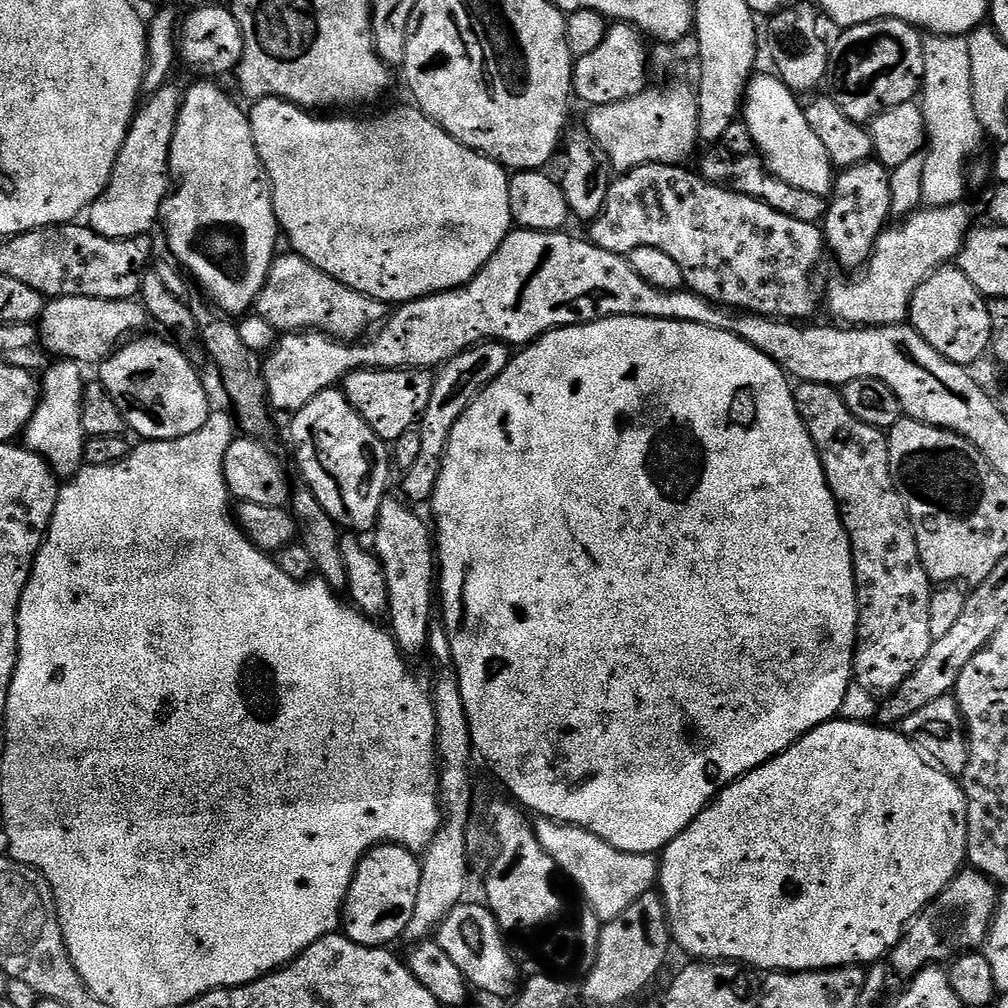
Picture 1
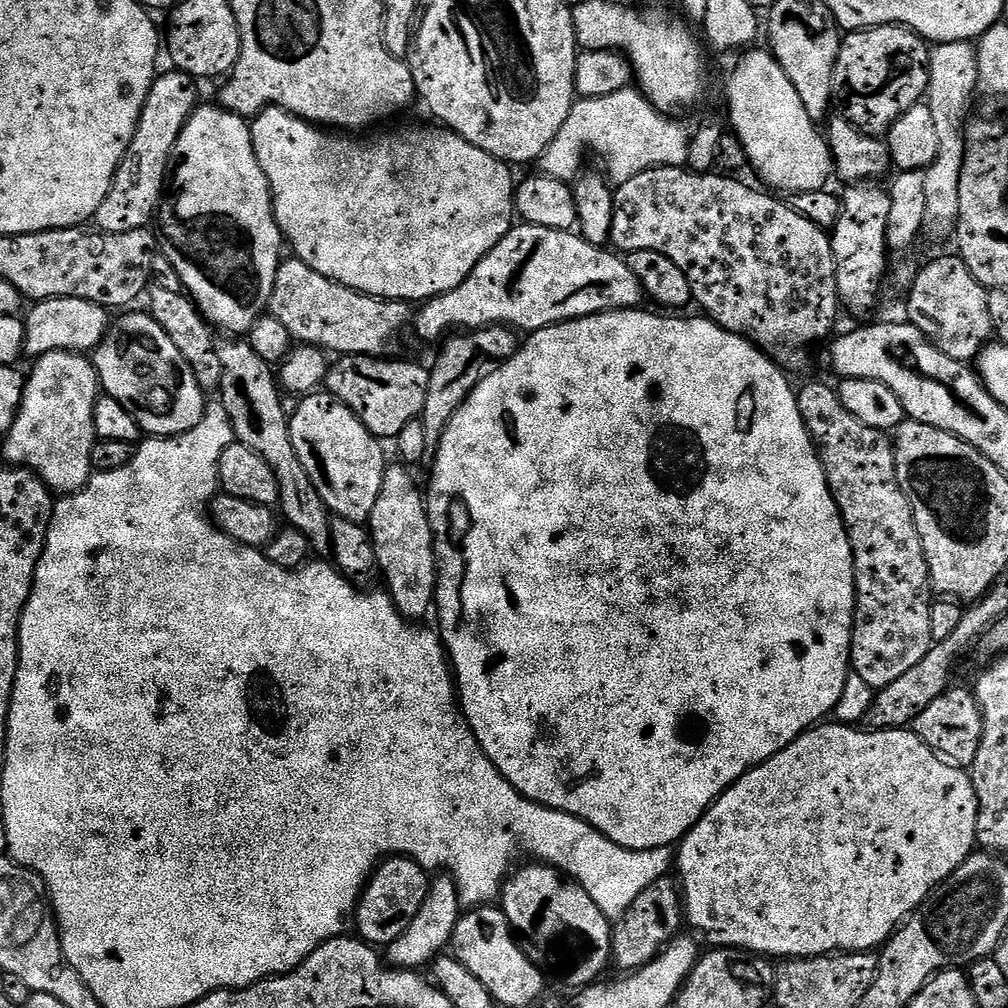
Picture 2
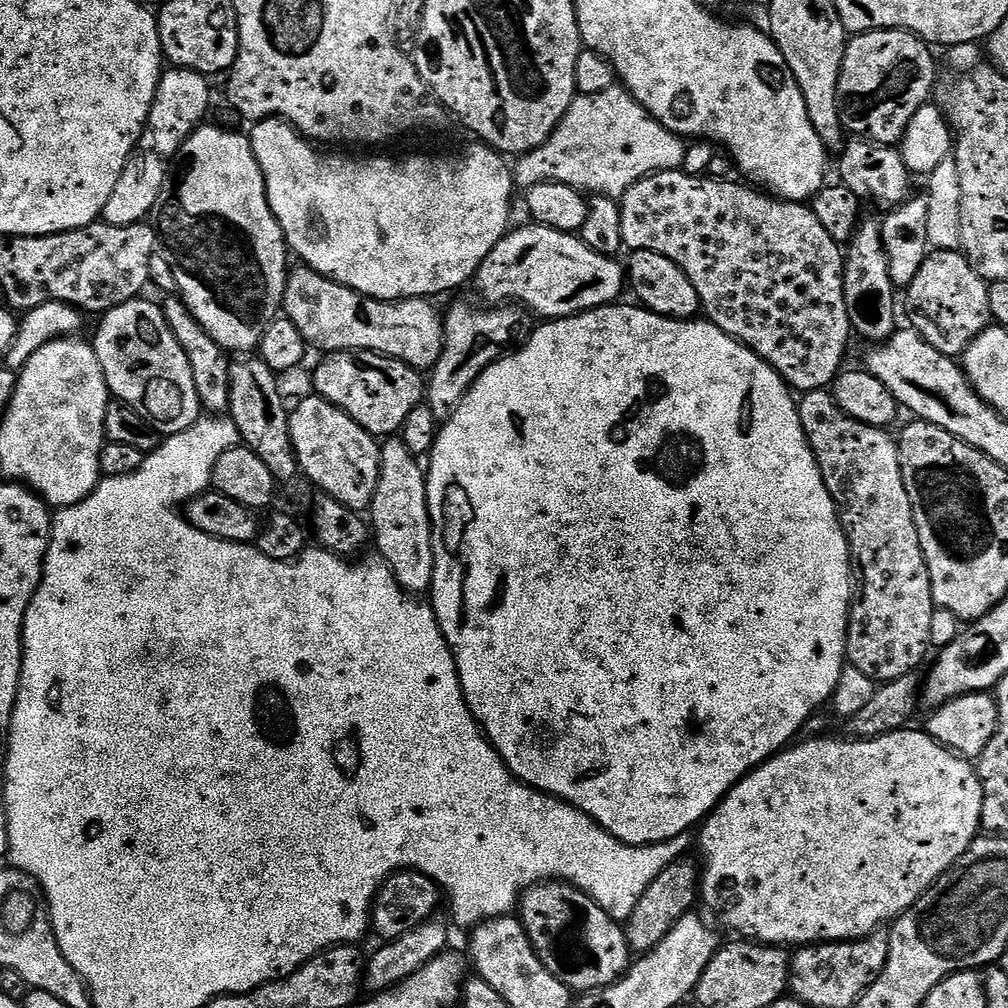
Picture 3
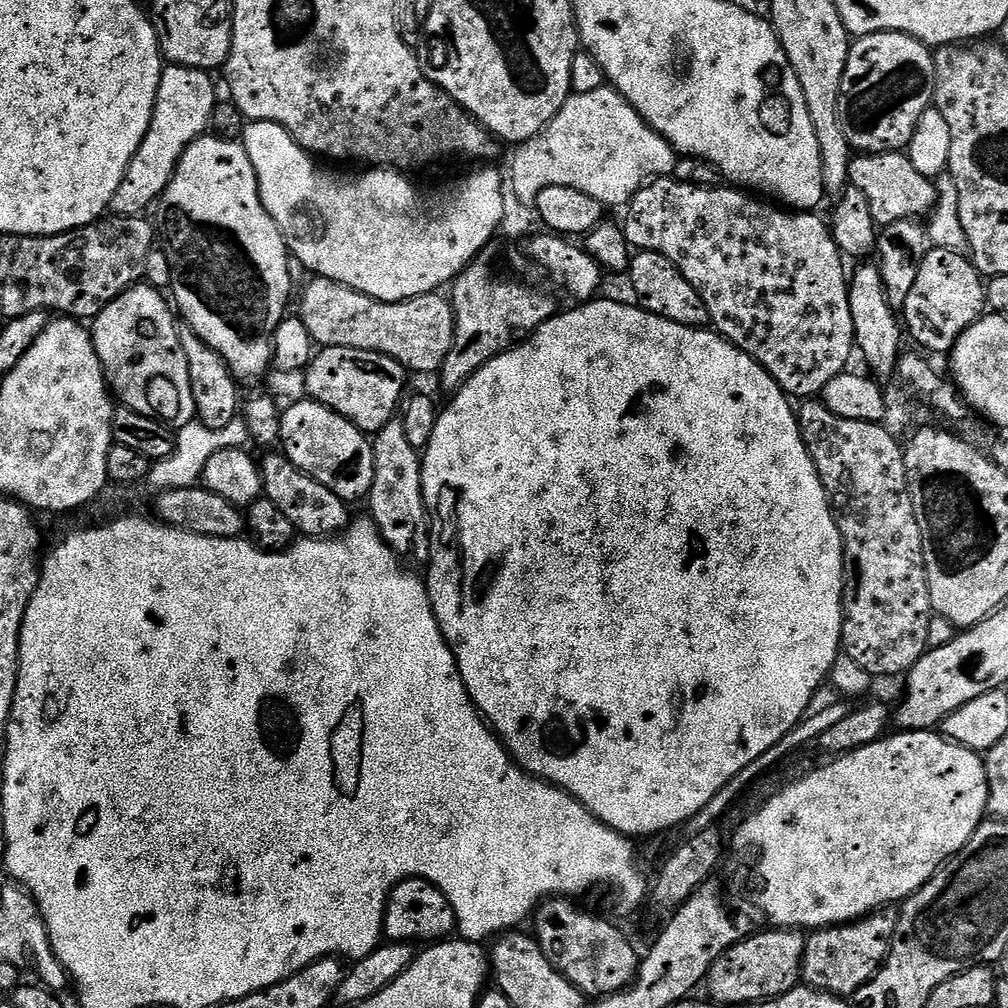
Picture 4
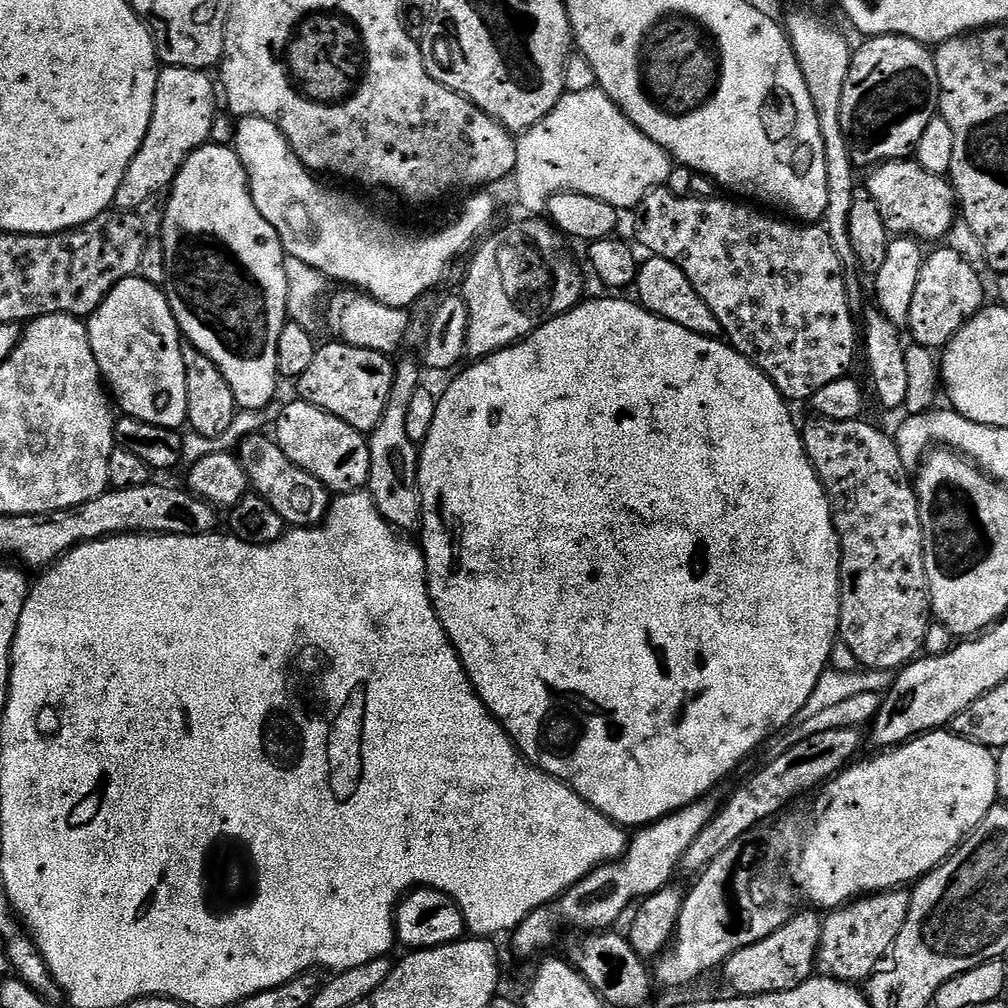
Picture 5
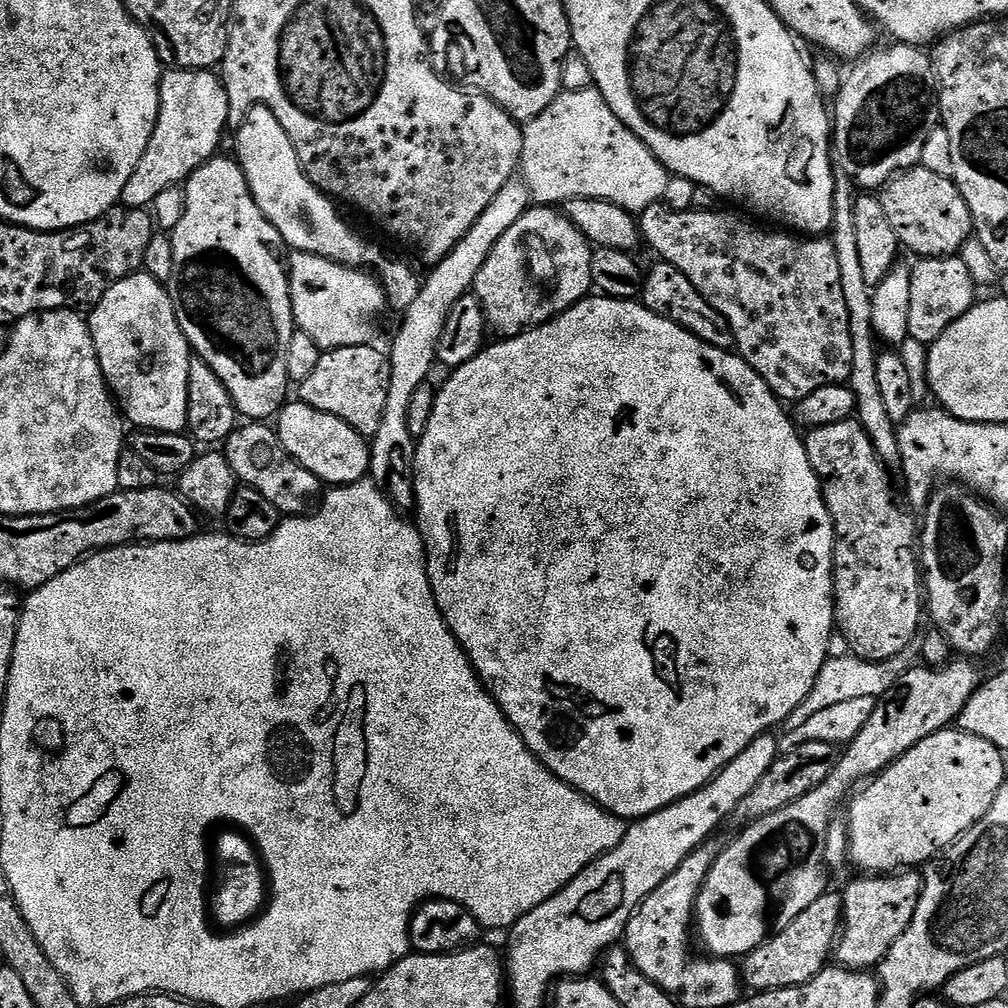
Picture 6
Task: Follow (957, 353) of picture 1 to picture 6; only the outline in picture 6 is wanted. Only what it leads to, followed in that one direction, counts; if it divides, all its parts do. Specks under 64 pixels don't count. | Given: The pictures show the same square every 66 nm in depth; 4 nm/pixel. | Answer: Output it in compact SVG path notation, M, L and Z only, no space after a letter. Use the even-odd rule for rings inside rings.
M926 256L911 265L910 274L910 330L908 338L930 346L966 310L977 303L978 286L966 270L966 262L959 256Z

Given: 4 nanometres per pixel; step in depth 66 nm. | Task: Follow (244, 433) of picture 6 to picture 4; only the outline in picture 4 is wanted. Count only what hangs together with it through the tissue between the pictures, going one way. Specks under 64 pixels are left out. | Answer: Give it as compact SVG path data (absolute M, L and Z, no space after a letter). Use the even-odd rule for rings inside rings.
M283 451L269 452L272 453L265 460L259 461L260 477L264 480L263 495L274 502L274 506L278 506L278 510L282 510L282 514L286 514L290 522L294 522L297 533L304 538L332 538L343 533L350 523L349 505L346 501L338 498L334 490L326 490L322 482L295 468Z

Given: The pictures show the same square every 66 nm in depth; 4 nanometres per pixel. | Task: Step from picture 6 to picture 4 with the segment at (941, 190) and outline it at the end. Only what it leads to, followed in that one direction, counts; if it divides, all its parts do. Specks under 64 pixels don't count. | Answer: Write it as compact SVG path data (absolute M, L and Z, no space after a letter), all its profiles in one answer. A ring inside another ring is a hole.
M903 151L853 155L848 183L866 194L866 202L870 202L870 210L880 226L927 217L936 207L935 183L929 177L918 174Z

